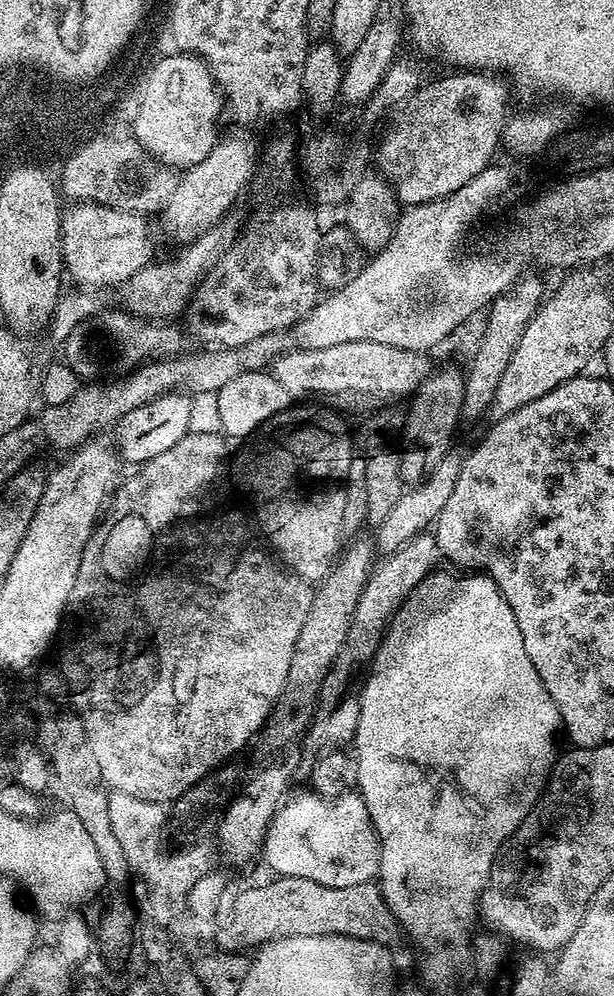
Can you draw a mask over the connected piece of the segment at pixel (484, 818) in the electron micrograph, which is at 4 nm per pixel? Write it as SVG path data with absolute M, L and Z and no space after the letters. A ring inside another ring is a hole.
M432 570L428 573L423 581L408 595L404 600L404 605L396 611L396 615L392 617L392 622L385 632L383 640L380 642L380 648L375 656L372 657L370 667L367 669L366 675L363 677L364 685L358 693L358 707L356 732L354 739L354 747L356 746L356 784L355 787L360 793L360 797L366 802L366 810L370 813L370 822L376 831L376 838L379 844L379 871L378 871L378 887L382 898L386 902L386 906L390 910L390 914L394 914L396 925L400 928L401 933L405 937L412 939L412 944L416 948L420 948L420 964L424 967L424 972L428 976L433 976L436 980L444 980L448 976L448 952L444 949L444 943L447 940L464 940L469 939L470 933L473 931L472 918L476 916L476 905L479 899L479 892L484 885L484 879L490 874L492 863L502 851L502 845L514 834L514 830L520 823L528 817L528 811L536 805L536 801L540 799L540 793L544 791L544 785L548 779L548 773L552 770L552 765L557 759L556 752L556 731L561 731L560 715L558 714L558 706L554 706L554 698L550 698L550 694L546 690L546 686L542 686L542 682L538 678L538 670L534 670L534 662L530 662L530 654L526 654L526 650L522 646L522 630L518 630L518 622L514 622L514 612L510 610L510 606L506 606L506 598L502 598L502 594L498 590L498 586L491 580L489 576L483 574L456 574L460 576L451 576L448 572L438 572Z

